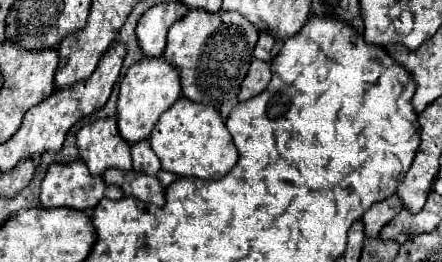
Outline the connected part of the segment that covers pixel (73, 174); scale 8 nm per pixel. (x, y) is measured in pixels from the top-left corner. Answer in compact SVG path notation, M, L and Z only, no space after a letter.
M83 160L75 164L51 164L41 184L43 208L77 208L91 212L105 198L103 176L91 176Z

